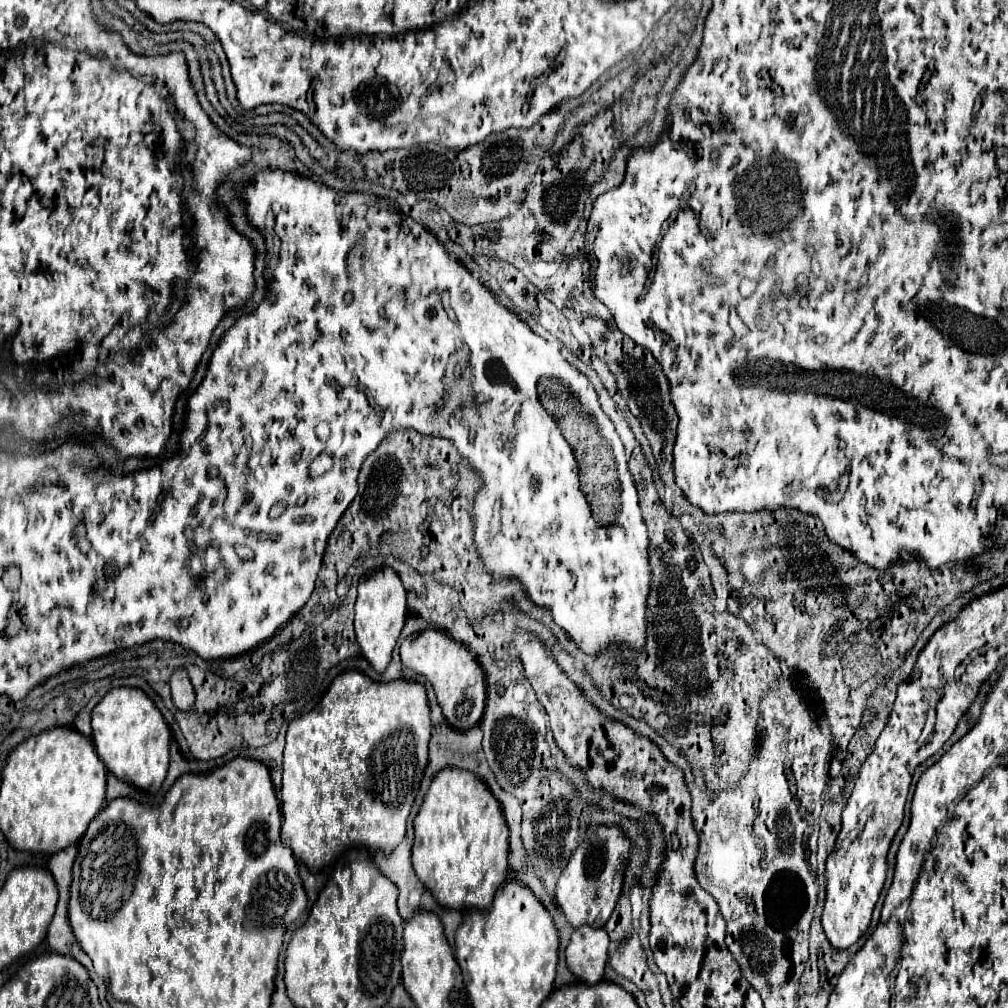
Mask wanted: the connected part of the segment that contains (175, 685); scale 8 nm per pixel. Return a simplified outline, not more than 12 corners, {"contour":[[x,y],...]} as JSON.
{"contour":[[185,669],[171,675],[175,707],[193,707],[195,693]]}

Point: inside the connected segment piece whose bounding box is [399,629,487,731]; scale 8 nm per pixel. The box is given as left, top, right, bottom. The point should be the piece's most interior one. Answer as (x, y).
(459, 683)

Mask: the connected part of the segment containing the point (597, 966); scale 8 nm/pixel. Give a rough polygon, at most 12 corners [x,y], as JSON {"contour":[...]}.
{"contour":[[575,929],[565,957],[573,975],[599,983],[609,957],[605,929]]}

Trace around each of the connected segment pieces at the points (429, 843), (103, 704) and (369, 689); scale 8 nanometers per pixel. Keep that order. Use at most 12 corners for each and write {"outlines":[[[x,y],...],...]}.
{"outlines":[[[447,767],[415,817],[413,869],[443,907],[489,909],[509,831]],[[111,689],[95,705],[109,773],[159,791],[171,731],[149,695]],[[345,671],[289,723],[281,841],[393,851],[427,767],[415,681]]]}

